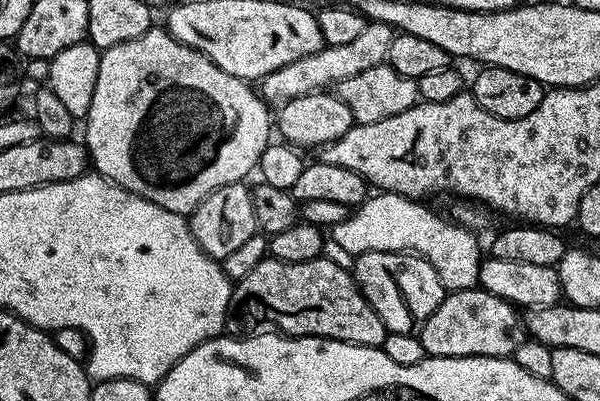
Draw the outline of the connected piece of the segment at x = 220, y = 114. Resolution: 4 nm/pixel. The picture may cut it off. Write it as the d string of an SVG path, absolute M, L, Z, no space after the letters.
M151 26L149 31L132 41L124 41L120 45L112 45L101 52L100 73L96 73L96 93L92 93L92 105L84 117L86 123L86 139L84 146L88 152L89 162L93 170L111 183L140 196L150 203L160 205L177 215L189 216L204 201L204 197L212 194L217 187L241 183L249 171L253 172L258 166L267 143L272 139L272 111L265 99L257 90L254 91L245 79L238 79L232 73L224 73L204 53L176 41L170 32L161 26Z

